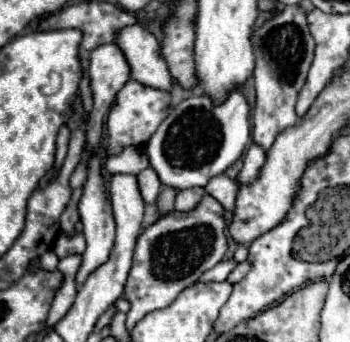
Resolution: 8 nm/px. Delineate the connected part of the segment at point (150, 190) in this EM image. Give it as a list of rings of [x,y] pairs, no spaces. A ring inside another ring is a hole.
[[[146,168],[146,170],[142,170],[138,174],[138,186],[140,186],[140,194],[142,194],[144,204],[156,202],[162,184],[160,184],[160,180],[158,180],[158,176],[156,176],[156,172],[152,168]]]

